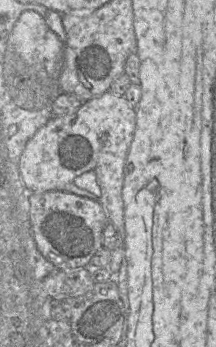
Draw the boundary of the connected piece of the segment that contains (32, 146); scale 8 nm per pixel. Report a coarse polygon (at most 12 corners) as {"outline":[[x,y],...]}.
{"outline":[[106,92],[52,117],[19,170],[97,201],[124,241],[136,109]]}

